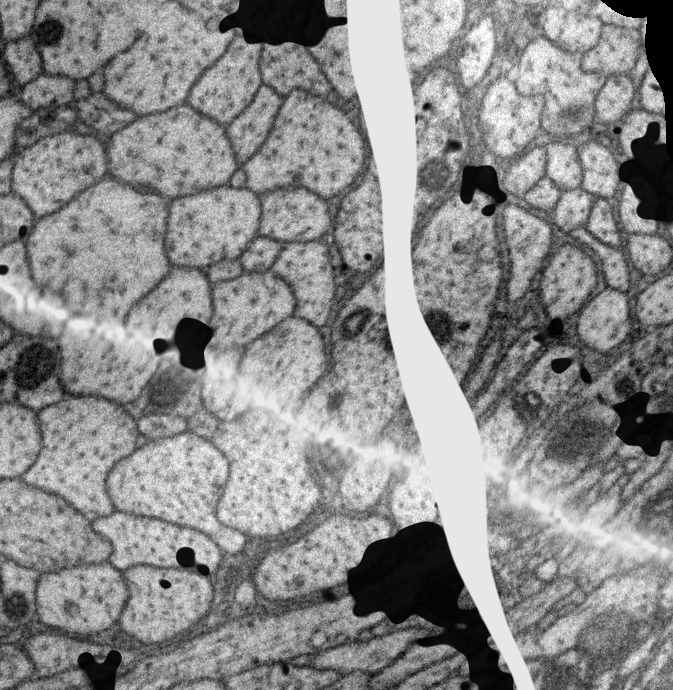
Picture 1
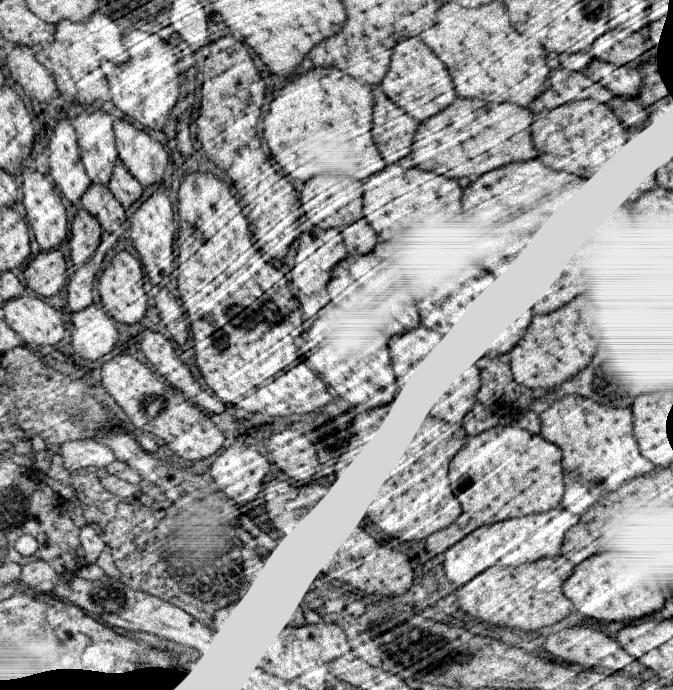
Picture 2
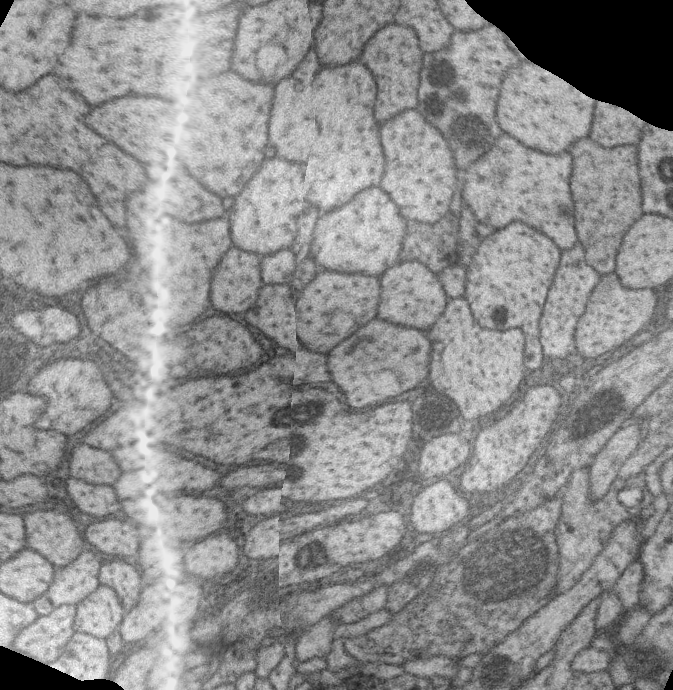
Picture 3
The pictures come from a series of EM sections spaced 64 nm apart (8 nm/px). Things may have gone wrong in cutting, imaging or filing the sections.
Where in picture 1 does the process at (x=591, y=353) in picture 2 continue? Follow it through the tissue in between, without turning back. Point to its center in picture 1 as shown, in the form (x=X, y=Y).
(x=99, y=357)

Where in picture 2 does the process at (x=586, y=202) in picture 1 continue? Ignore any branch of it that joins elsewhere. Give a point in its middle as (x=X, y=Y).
(x=100, y=203)

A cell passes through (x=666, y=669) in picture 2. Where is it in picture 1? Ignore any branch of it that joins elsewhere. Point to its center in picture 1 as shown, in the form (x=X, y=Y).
(x=53, y=653)

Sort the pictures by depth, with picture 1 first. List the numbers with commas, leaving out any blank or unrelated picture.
1, 3, 2

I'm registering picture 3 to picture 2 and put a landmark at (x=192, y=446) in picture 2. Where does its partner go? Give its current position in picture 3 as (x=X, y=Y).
(x=381, y=541)

